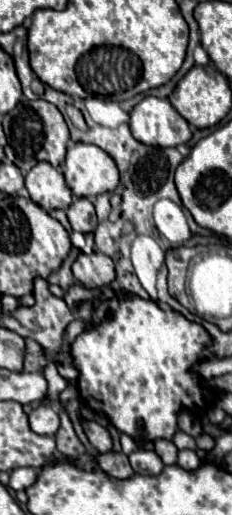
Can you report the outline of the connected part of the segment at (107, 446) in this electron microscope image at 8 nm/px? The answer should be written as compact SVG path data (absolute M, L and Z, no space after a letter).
M86 421L86 423L82 423L82 427L84 427L84 433L86 433L88 441L96 447L98 453L112 453L114 451L112 437L110 437L108 429L98 425L96 421Z

